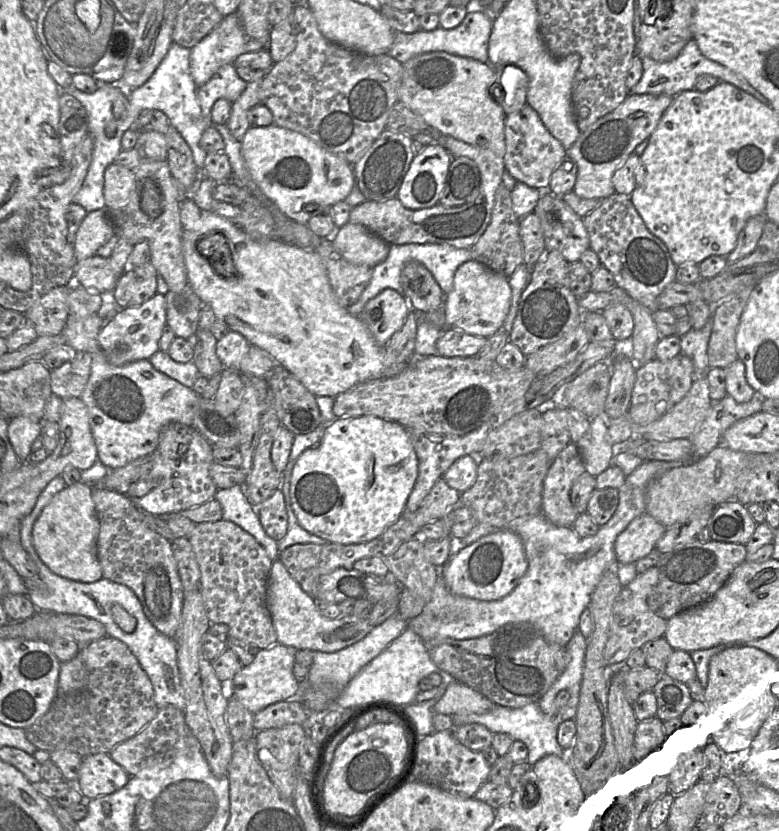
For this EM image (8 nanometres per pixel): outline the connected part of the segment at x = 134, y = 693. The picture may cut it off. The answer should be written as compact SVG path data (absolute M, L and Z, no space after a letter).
M105 636L81 647L87 670L86 684L75 691L57 694L47 712L25 729L28 740L40 750L66 750L84 758L97 753L109 754L118 744L140 732L158 713L152 683L137 658L122 641Z

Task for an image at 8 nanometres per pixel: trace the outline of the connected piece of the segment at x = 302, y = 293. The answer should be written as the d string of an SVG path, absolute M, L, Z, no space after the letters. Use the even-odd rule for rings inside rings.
M202 211L201 218L195 224L194 229L183 231L182 253L187 271L188 285L197 294L202 303L208 305L212 309L216 319L224 322L231 331L235 331L243 335L251 345L265 350L278 365L283 366L292 373L315 396L335 398L337 395L346 392L359 383L372 379L394 376L406 367L407 363L397 364L397 366L387 366L385 364L385 347L379 346L375 342L367 327L359 317L350 314L348 309L339 303L330 286L325 264L316 251L303 249L298 246L285 243L276 237L265 240L253 238L234 221L218 215L213 211ZM219 243L223 243L223 248L224 244L226 244L230 250L231 259L235 268L235 275L227 274L224 270L220 270L210 263L210 255L215 253Z

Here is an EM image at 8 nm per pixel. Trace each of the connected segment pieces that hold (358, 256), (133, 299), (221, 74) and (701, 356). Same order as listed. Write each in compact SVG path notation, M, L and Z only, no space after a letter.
M348 222L331 236L335 251L346 261L374 267L384 261L390 244L360 224Z
M147 262L128 266L113 290L118 308L138 307L157 293L157 270Z
M233 64L221 66L209 81L197 88L203 115L209 117L213 104L220 98L234 102L246 86L247 82L238 76Z
M712 310L710 317L701 329L692 328L681 337L680 353L693 361L695 378L705 377L709 368L707 348L714 324L714 313L715 310Z

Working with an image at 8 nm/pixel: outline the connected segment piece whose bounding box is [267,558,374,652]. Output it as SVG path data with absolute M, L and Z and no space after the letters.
M278 558L273 561L267 587L267 605L276 631L277 641L298 650L336 652L363 639L374 626L367 617L341 615L336 619L325 617L316 600L307 594L288 573Z

